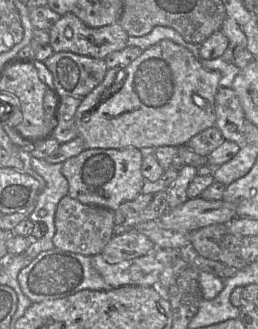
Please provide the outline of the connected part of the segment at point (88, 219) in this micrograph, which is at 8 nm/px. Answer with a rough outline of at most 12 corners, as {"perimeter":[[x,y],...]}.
{"perimeter":[[64,196],[53,245],[101,254],[114,235],[114,211]]}

